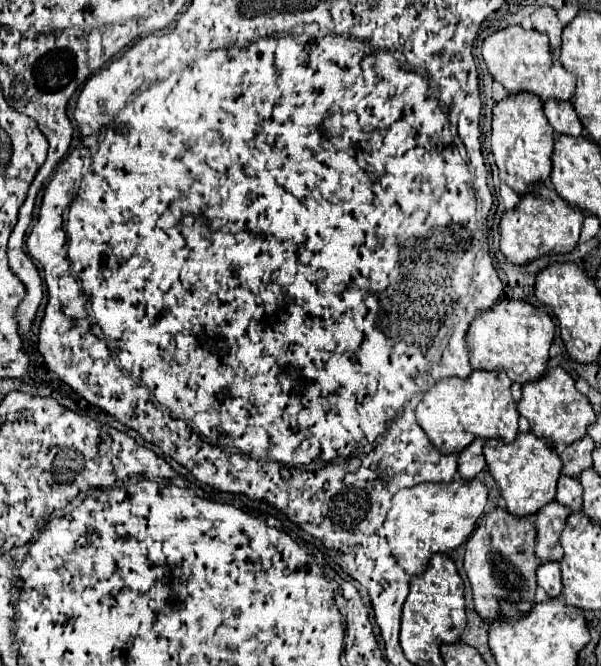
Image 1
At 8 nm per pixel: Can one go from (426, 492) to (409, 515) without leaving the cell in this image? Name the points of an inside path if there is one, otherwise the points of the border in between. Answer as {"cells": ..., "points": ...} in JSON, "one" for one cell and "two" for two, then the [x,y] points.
{"cells":"one","points":[[416,506]]}

